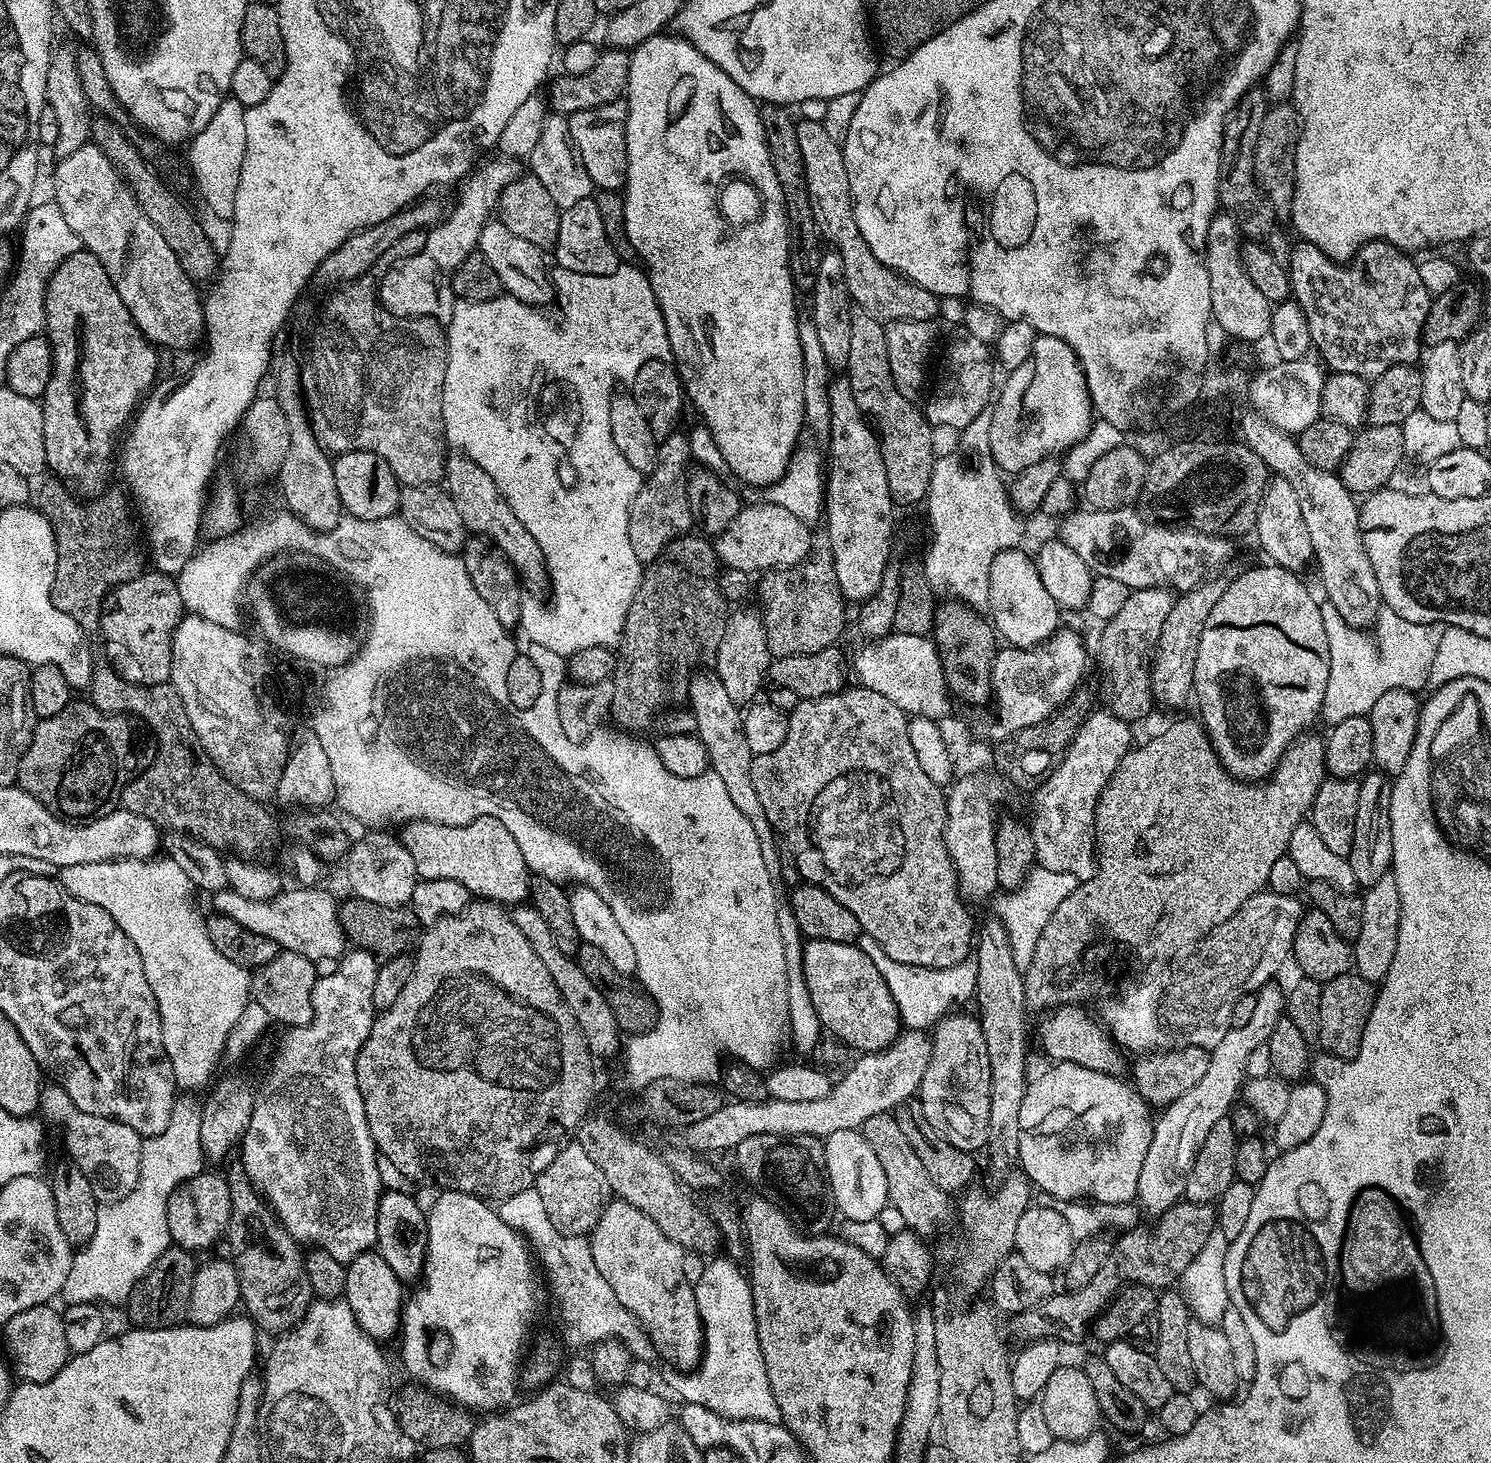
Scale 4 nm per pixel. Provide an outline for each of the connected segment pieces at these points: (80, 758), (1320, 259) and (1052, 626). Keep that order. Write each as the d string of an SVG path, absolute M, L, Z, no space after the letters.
M91 702L67 704L58 714L35 721L32 737L20 759L19 787L57 816L72 822L93 817L108 792L96 728L98 714Z
M1297 239L1295 243L1292 253L1286 256L1292 287L1291 299L1302 310L1311 347L1317 352L1315 355L1332 372L1375 378L1390 370L1390 366L1415 365L1421 359L1424 323L1434 297L1422 282L1417 261L1411 255L1384 240L1371 240L1351 260L1343 264L1331 260L1321 248L1314 246L1309 240Z
M1017 550L1000 552L993 560L989 576L991 588L990 612L994 617L994 627L1014 648L1035 648L1043 645L1061 627L1061 609L1054 598L1046 592L1036 569L1033 557Z

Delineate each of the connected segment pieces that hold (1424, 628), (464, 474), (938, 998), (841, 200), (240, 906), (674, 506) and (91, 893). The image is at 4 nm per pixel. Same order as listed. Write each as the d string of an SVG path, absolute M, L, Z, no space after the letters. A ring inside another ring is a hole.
M1328 601L1322 602L1319 606L1319 614L1323 616L1326 626L1327 645L1330 647L1330 675L1327 678L1326 694L1323 695L1323 706L1321 708L1321 721L1326 722L1327 727L1337 725L1343 719L1368 715L1379 698L1386 694L1387 690L1406 689L1408 691L1419 691L1420 687L1425 687L1428 681L1430 665L1434 662L1435 651L1442 642L1447 625L1442 623L1416 624L1406 622L1400 615L1395 614L1387 606L1382 606L1376 616L1374 633L1379 640L1384 643L1381 658L1374 654L1374 644L1368 640L1363 631L1353 630L1348 623L1342 619L1341 615L1334 608L1334 604Z
M449 455L444 461L442 487L454 500L454 505L461 514L467 531L472 534L489 536L498 546L498 550L502 550L508 563L525 581L527 581L526 579L536 580L539 576L543 577L546 572L544 555L540 553L540 548L526 530L526 526L522 526L522 522L518 522L518 514L514 514L514 510L510 510L506 498L494 482L494 478L490 478L490 474L486 474L486 470L482 470L482 466L478 466L478 462L474 462L469 456L452 455Z
M861 935L858 940L859 947L864 949L865 954L874 962L878 974L886 982L890 994L894 998L896 1008L900 1011L903 1027L908 1030L932 1030L936 1025L953 1011L952 1003L960 996L960 984L956 981L955 967L951 968L916 968L912 964L894 962L874 942L874 938Z
M797 119L796 133L798 146L802 150L804 181L808 184L808 197L812 203L816 227L819 235L825 241L828 239L832 243L829 245L842 258L846 286L852 296L853 305L859 311L870 314L870 318L881 322L927 324L935 321L935 316L940 312L941 297L935 296L930 290L919 288L911 280L904 279L882 262L878 262L870 246L866 246L858 230L858 222L854 222L850 180L846 174L841 141L830 138L819 119Z
M294 886L292 890L282 890L266 900L245 898L232 889L224 889L213 893L211 897L213 908L219 915L233 918L248 930L256 934L263 934L270 938L283 951L297 953L313 962L321 962L333 958L339 959L345 953L348 939L344 934L344 928L340 924L339 905L336 898L322 886Z
M673 430L659 441L656 453L658 462L640 485L640 492L630 506L630 546L641 562L653 560L672 540L693 531L692 511L688 501L688 478L690 475L691 448L688 436Z
M149 858L66 866L59 869L58 879L70 894L94 906L102 906L102 910L106 910L106 914L118 922L126 938L138 946L142 970L146 970L146 982L150 982L150 990L154 990L154 998L158 1002L162 1046L177 1085L181 1089L200 1088L209 1079L208 1084L213 1079L212 1071L220 1055L225 1055L230 1030L234 1030L238 1018L242 1018L242 1010L250 1002L250 972L230 962L230 958L226 958L226 954L222 954L222 950L210 942L205 917L200 917L188 901L188 891L193 887L190 878L186 878L178 862L167 858Z

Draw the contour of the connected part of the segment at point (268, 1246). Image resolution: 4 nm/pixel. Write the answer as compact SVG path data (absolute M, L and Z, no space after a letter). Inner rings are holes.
M233 1162L226 1169L228 1185L230 1186L230 1222L226 1233L226 1241L232 1247L231 1259L236 1266L238 1274L238 1286L240 1287L240 1298L242 1308L250 1317L257 1329L280 1334L285 1331L286 1326L293 1323L294 1318L299 1318L308 1311L308 1305L314 1299L311 1284L304 1269L304 1256L296 1248L298 1242L281 1226L280 1219L268 1205L268 1201L260 1195L260 1191L252 1185L246 1174L244 1165Z

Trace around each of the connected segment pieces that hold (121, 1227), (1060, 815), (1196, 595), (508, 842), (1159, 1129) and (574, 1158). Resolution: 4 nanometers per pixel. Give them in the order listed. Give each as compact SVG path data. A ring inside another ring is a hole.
M180 1100L171 1112L166 1130L143 1141L140 1173L134 1190L130 1190L126 1198L100 1208L94 1234L73 1255L70 1274L66 1274L59 1294L65 1305L97 1302L104 1306L123 1305L146 1270L170 1247L170 1226L166 1222L170 1194L204 1168L200 1122L201 1107Z
M1093 711L1081 724L1064 758L1035 791L1030 827L1035 838L1037 865L1052 872L1070 873L1078 882L1096 873L1096 808L1098 798L1122 757L1133 745L1130 725L1114 712Z
M1220 578L1199 584L1189 592L1177 595L1176 605L1168 608L1168 617L1162 626L1162 634L1152 657L1152 687L1155 699L1159 703L1161 700L1172 708L1180 708L1187 702L1188 696L1190 700L1193 695L1192 679L1198 658L1198 642L1202 642L1202 630L1214 606L1218 606L1218 598L1222 598L1225 587L1225 581L1220 581Z
M479 816L469 824L443 824L429 820L410 820L403 825L404 833L398 839L414 858L417 877L421 880L434 878L450 878L454 882L462 882L473 897L483 898L501 906L515 906L528 900L528 882L530 873L522 858L522 850L518 850L518 842L514 842L514 834L498 822L493 816Z
M1268 991L1256 992L1254 1015L1251 1016L1250 1022L1246 1022L1246 1026L1233 1026L1215 1041L1208 1058L1206 1074L1202 1074L1202 1079L1190 1090L1186 1090L1182 1098L1178 1098L1163 1109L1157 1115L1160 1117L1155 1117L1150 1146L1146 1150L1146 1158L1142 1158L1142 1174L1138 1174L1136 1191L1139 1207L1141 1209L1144 1207L1152 1218L1159 1218L1181 1199L1180 1183L1194 1166L1194 1158L1202 1142L1206 1142L1206 1134L1210 1134L1218 1118L1231 1113L1241 1095L1242 1085L1248 1076L1246 1062L1250 1060L1250 1054L1258 1050L1258 1046L1268 1043L1274 1026L1285 1015L1285 993Z
M568 1142L560 1149L560 1153L544 1168L539 1169L534 1185L536 1193L542 1198L542 1206L546 1206L546 1214L556 1223L557 1228L573 1234L587 1234L600 1212L604 1209L606 1185L602 1170L590 1162L586 1150L575 1142Z

